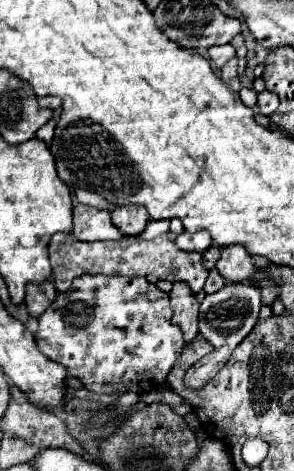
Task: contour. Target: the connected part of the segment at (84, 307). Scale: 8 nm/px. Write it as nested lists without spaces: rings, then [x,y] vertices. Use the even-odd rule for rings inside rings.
[[[80,275],[74,279],[72,287],[64,293],[58,293],[58,297],[54,299],[54,303],[40,315],[40,327],[36,331],[36,341],[38,341],[38,347],[40,351],[54,359],[56,363],[62,363],[68,371],[70,377],[76,377],[82,381],[82,385],[88,389],[88,391],[94,391],[94,393],[128,393],[128,391],[134,391],[138,395],[142,393],[148,393],[148,391],[156,391],[160,387],[166,385],[166,377],[170,373],[170,369],[176,365],[176,361],[180,359],[182,355],[182,347],[184,347],[184,335],[180,331],[178,325],[172,323],[172,307],[170,307],[170,299],[168,299],[168,293],[164,293],[156,283],[150,283],[146,281],[144,277],[106,277],[106,275]]]

